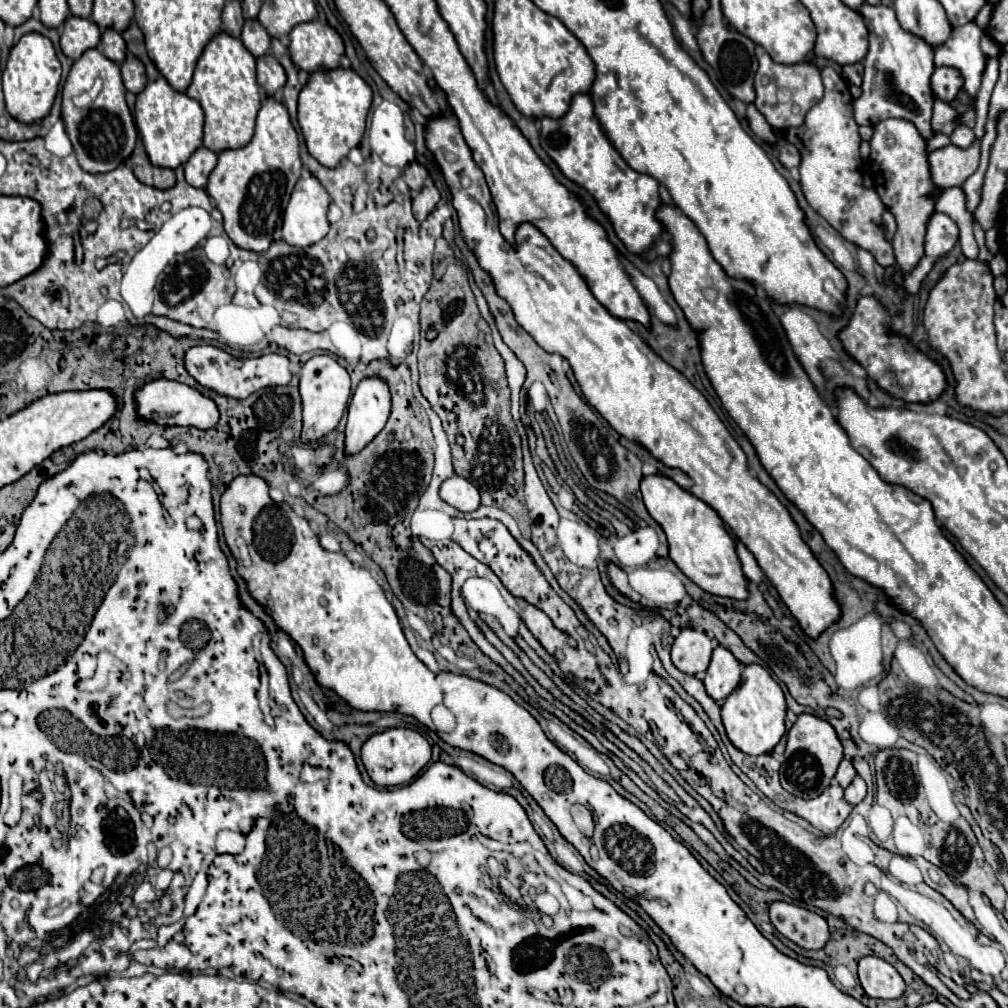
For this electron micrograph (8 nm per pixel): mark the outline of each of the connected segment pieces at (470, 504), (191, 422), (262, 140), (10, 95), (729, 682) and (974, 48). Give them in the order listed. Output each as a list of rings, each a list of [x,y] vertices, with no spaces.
[[[458,475],[444,481],[444,485],[440,487],[440,497],[462,513],[470,513],[480,507],[478,489],[470,481],[466,481],[464,477],[458,477]]]
[[[150,381],[134,391],[136,413],[140,419],[154,421],[164,427],[180,425],[180,427],[196,427],[196,429],[210,429],[218,421],[218,409],[212,399],[204,397],[200,391],[178,383],[178,381]]]
[[[266,97],[256,117],[252,141],[242,149],[222,151],[206,187],[210,199],[214,199],[216,209],[224,217],[224,231],[236,247],[262,253],[270,243],[282,237],[282,217],[292,189],[300,179],[300,171],[298,135],[290,123],[288,111],[274,97]]]
[[[40,33],[24,35],[10,51],[6,69],[2,73],[2,87],[8,113],[20,123],[38,123],[42,121],[56,99],[60,83],[60,61],[54,53],[50,39]]]
[[[716,647],[712,653],[712,661],[706,669],[706,677],[704,677],[704,687],[708,687],[706,693],[716,703],[724,703],[724,699],[740,683],[740,671],[742,669],[736,657],[728,649]]]
[[[968,23],[952,29],[948,41],[934,49],[936,67],[956,67],[964,77],[964,91],[970,95],[978,93],[980,79],[986,67],[986,55],[980,49],[982,31],[976,23]]]

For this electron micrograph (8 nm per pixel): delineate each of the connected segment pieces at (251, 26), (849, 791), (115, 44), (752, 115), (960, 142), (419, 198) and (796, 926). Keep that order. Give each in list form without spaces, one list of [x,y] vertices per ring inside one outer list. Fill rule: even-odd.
[[[250,19],[244,23],[240,39],[254,57],[262,57],[270,49],[270,35],[266,33],[266,29],[260,25],[258,19]]]
[[[854,777],[854,781],[844,789],[844,801],[850,805],[858,805],[866,797],[866,783],[862,777]]]
[[[106,29],[102,33],[102,41],[100,41],[100,51],[104,57],[108,57],[110,61],[122,65],[126,59],[126,43],[122,39],[120,33],[116,33],[114,29]]]
[[[752,103],[746,105],[746,117],[748,117],[750,129],[752,129],[758,137],[762,137],[762,139],[766,139],[766,141],[770,141],[770,143],[776,143],[776,137],[774,137],[770,125],[764,121],[762,113],[760,113]]]
[[[958,125],[958,127],[954,129],[954,133],[950,135],[950,141],[952,141],[952,145],[956,145],[956,147],[960,147],[960,149],[968,149],[968,147],[976,141],[976,135],[974,135],[974,131],[968,129],[966,125]]]
[[[426,185],[418,195],[414,195],[412,199],[412,211],[414,211],[414,217],[418,221],[424,221],[428,217],[428,213],[436,207],[440,199],[440,193],[434,185]]]
[[[784,901],[770,905],[770,921],[784,937],[802,949],[822,949],[830,937],[828,923],[820,915]]]

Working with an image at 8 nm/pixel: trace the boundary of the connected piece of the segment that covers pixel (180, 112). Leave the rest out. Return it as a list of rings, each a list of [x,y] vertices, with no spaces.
[[[156,79],[144,87],[140,95],[136,95],[136,111],[134,111],[136,127],[142,137],[144,149],[154,167],[176,169],[184,165],[190,155],[202,145],[202,127],[204,127],[204,111],[198,101],[186,97],[186,93],[174,91],[166,79]]]

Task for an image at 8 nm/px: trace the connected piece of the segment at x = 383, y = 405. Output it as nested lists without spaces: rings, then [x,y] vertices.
[[[378,377],[364,379],[352,395],[346,423],[344,453],[360,453],[386,425],[390,415],[388,385]]]

